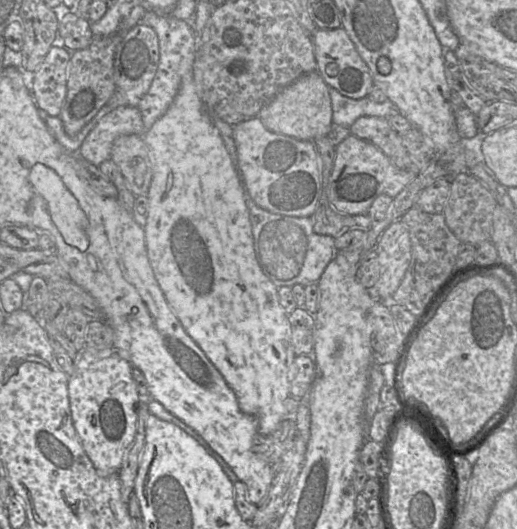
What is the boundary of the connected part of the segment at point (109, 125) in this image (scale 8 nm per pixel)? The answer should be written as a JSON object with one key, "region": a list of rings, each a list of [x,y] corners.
{"region":[[[118,107],[105,115],[89,133],[78,154],[81,158],[99,167],[111,156],[114,141],[124,135],[142,135],[144,127],[141,112],[137,107]]]}

